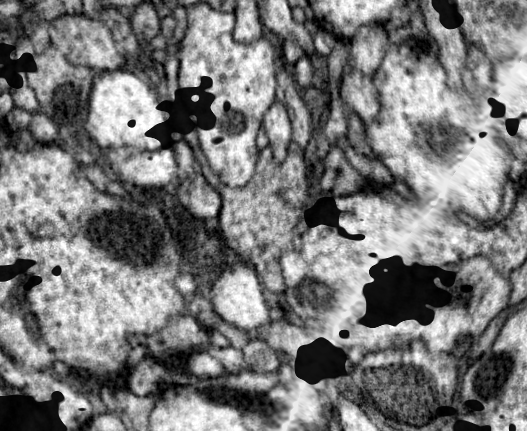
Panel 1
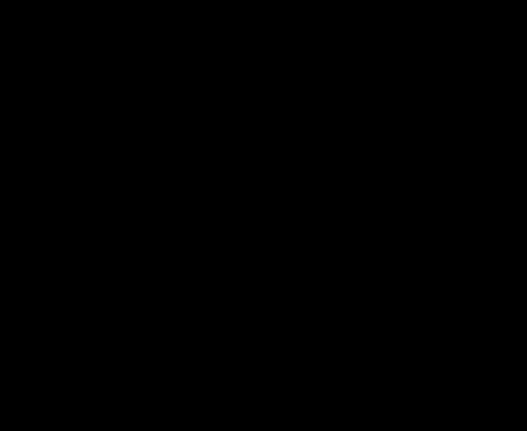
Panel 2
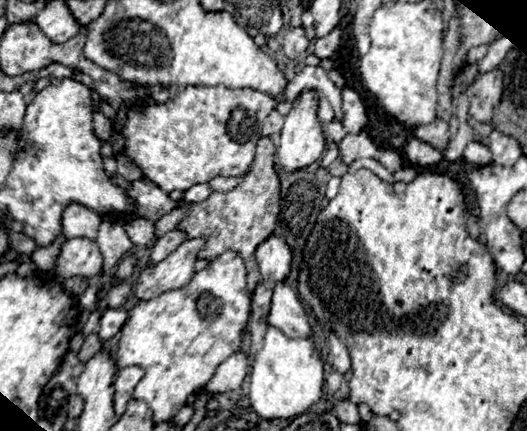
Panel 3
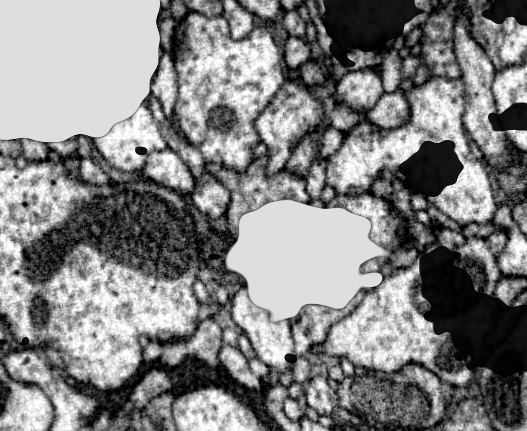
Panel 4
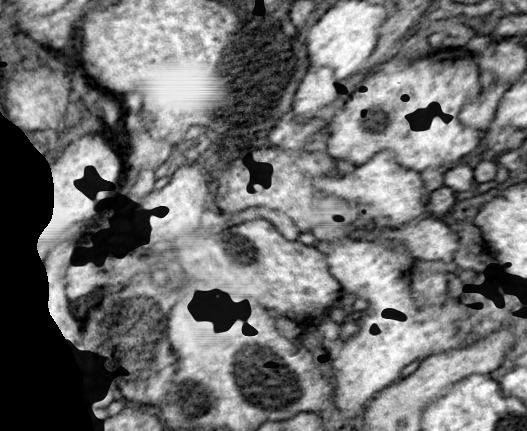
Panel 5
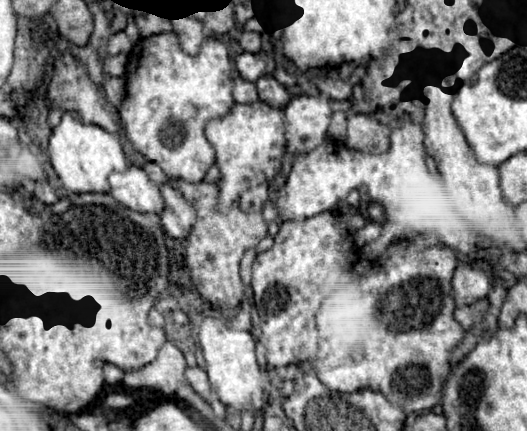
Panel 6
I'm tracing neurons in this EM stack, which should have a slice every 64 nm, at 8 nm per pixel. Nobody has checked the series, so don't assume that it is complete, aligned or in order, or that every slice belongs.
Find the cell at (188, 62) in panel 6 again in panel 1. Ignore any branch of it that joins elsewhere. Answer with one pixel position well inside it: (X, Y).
(229, 89)

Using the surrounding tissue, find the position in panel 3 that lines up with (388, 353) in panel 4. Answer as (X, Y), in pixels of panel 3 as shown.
(221, 27)

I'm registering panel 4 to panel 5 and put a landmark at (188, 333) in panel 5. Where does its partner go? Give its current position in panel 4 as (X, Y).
(390, 353)

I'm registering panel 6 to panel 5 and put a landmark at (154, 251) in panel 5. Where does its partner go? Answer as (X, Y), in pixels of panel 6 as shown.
(266, 388)

